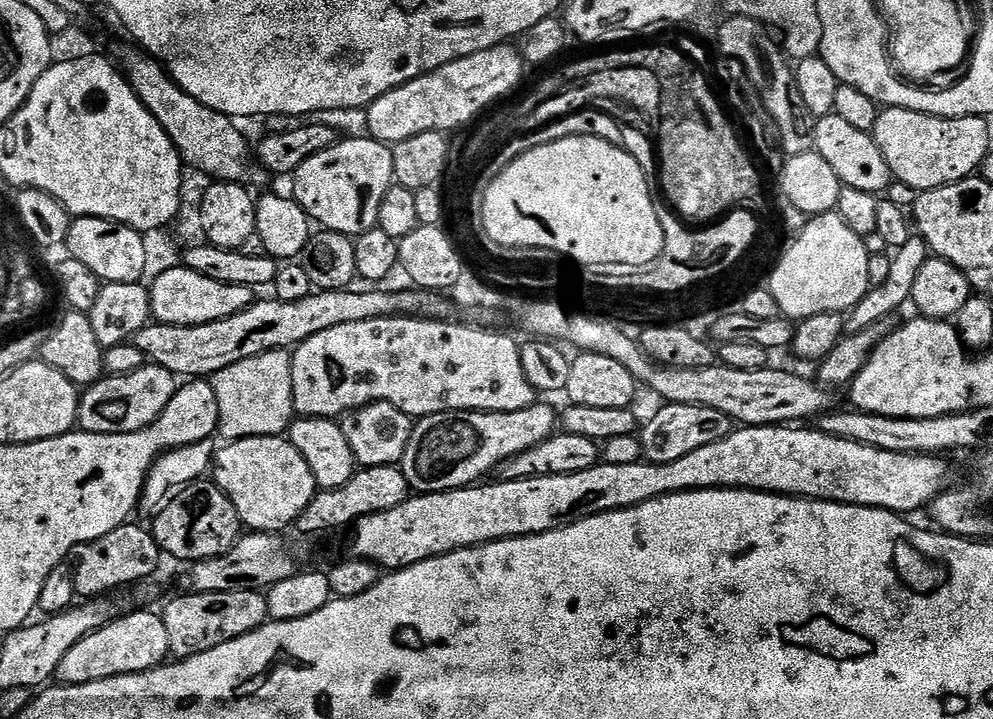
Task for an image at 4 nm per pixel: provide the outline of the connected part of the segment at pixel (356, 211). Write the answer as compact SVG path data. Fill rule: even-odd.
M371 138L341 139L330 146L330 150L322 150L322 154L306 158L306 162L302 162L302 166L292 173L290 183L291 195L302 206L313 225L326 232L337 232L351 238L360 237L376 227L378 206L382 206L386 190L394 183L391 147Z

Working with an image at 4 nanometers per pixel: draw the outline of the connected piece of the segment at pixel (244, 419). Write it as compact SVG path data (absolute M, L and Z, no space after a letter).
M285 349L270 350L266 354L258 354L254 358L246 358L242 362L234 362L234 366L226 366L226 370L218 370L218 374L211 377L210 383L218 404L218 418L220 419L218 432L219 435L225 436L223 438L225 441L245 440L251 436L284 436L287 433L294 419L294 409L292 407L292 357Z

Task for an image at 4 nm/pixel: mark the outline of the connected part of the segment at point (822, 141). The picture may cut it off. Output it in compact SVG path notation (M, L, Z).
M835 114L819 117L815 121L812 148L819 156L826 158L826 163L834 169L834 174L838 174L843 187L884 194L894 182L890 166L886 166L886 158L882 158L882 150L878 150L876 139L871 132L863 132L849 126Z

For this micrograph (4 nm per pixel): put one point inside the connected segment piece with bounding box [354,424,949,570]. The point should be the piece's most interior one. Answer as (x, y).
(799, 461)

